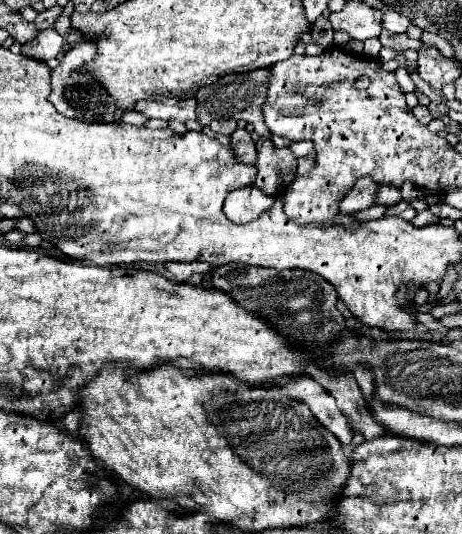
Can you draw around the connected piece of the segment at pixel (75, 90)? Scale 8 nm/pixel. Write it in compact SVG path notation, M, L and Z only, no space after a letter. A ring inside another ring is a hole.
M84 39L78 45L74 45L62 59L60 65L52 71L52 93L50 93L50 103L56 107L58 113L66 117L76 117L76 119L86 119L86 123L114 123L116 115L116 99L108 95L104 85L90 75L90 71L84 67L88 61L92 61L98 55L96 49L96 39ZM66 65L72 71L66 71Z

